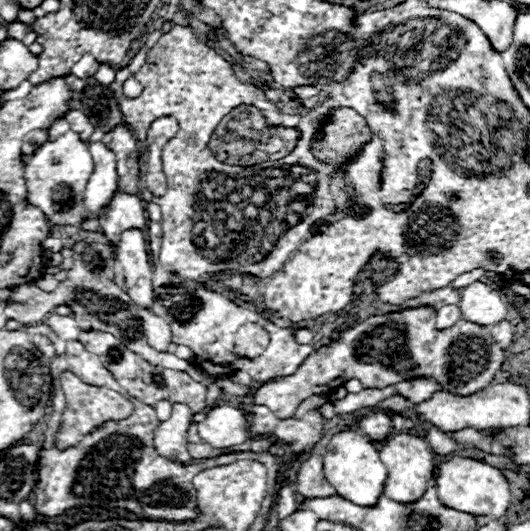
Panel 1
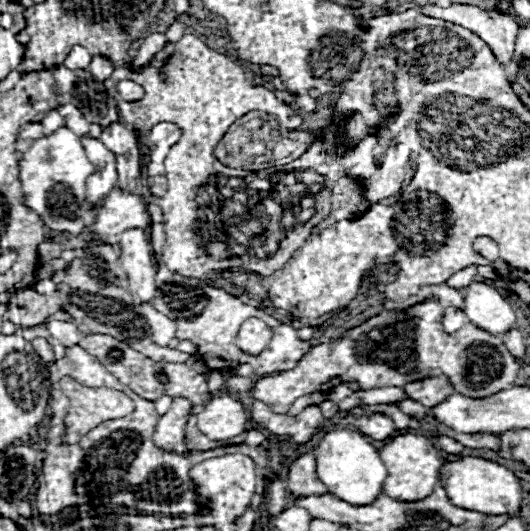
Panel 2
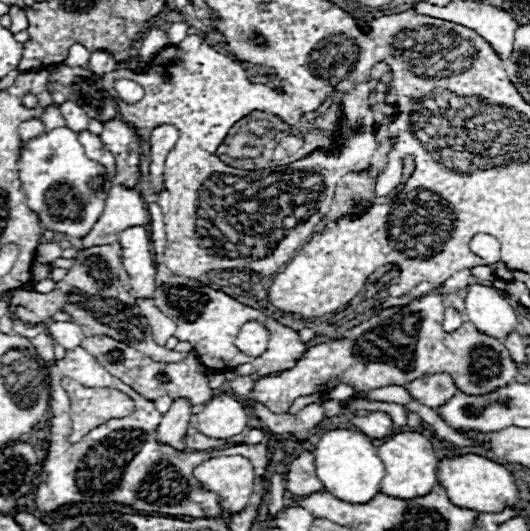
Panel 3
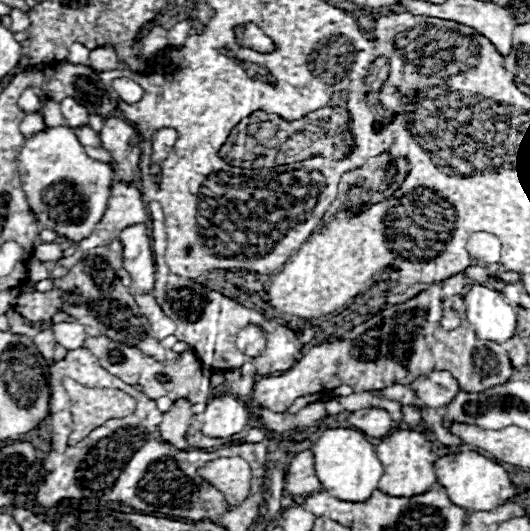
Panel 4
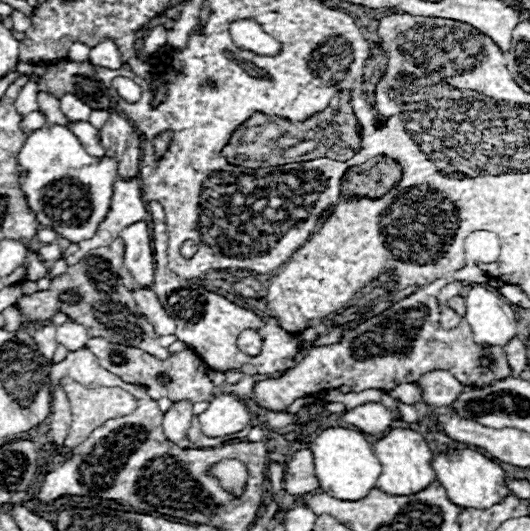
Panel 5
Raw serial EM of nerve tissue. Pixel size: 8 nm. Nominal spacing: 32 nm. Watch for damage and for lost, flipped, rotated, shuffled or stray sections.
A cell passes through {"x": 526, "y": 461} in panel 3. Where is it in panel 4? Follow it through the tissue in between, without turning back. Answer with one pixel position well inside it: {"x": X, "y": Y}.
{"x": 519, "y": 447}

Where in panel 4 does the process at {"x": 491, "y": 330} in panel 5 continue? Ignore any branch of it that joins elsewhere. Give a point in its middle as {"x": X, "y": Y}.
{"x": 488, "y": 312}

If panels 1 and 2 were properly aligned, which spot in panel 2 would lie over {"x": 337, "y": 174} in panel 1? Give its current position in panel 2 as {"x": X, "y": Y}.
{"x": 338, "y": 177}

